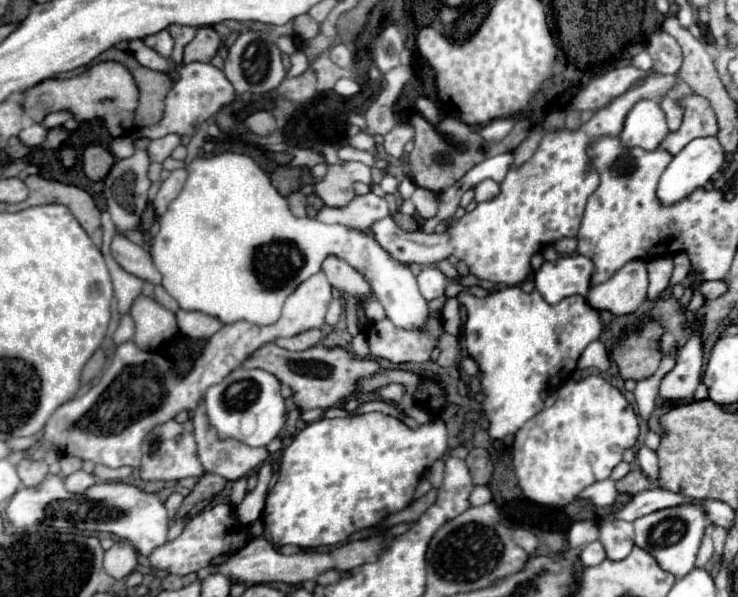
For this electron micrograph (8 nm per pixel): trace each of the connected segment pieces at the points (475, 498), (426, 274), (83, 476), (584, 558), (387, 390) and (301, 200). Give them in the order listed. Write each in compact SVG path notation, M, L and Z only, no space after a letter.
M475 486L475 490L471 492L471 506L481 506L491 502L491 490L489 486Z
M427 266L427 268L423 268L419 272L417 284L419 284L419 292L423 294L423 298L433 300L433 298L437 298L437 296L441 296L445 292L447 278L437 266Z
M77 470L77 472L73 472L73 474L69 474L65 478L65 488L69 492L73 492L73 494L81 494L81 490L87 490L89 486L93 486L93 482L95 482L93 474Z
M591 542L591 544L587 544L587 546L581 550L581 554L579 554L579 562L581 562L583 566L597 566L597 564L601 564L603 560L605 560L605 550L603 550L601 542Z
M389 384L389 386L377 390L377 394L379 394L383 400L387 400L387 402L399 402L401 396L403 396L403 392L405 392L405 388L403 388L401 384Z
M293 192L287 196L289 208L295 216L305 216L305 196L301 192Z

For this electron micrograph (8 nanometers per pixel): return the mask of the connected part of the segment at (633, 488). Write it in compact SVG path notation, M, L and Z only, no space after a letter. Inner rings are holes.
M629 472L625 478L617 480L617 490L627 494L637 494L645 490L645 474L643 472Z

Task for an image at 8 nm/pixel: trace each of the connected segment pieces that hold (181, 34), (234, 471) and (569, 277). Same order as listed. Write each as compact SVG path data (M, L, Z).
M169 26L167 30L169 30L169 34L171 34L173 40L175 40L175 48L173 48L173 56L171 56L171 58L173 58L175 64L181 64L183 48L195 38L197 28L193 28L193 26Z
M203 402L193 412L193 424L195 424L197 456L199 456L205 472L219 474L225 480L231 480L233 482L233 480L239 480L239 478L247 476L251 470L255 470L259 464L263 464L269 458L269 452L265 448L251 448L251 446L245 446L243 442L237 442L237 440L219 440L217 438L217 432L213 430L213 426L209 426L209 420L205 416Z
M583 254L561 256L555 262L543 262L535 272L535 288L549 304L557 304L573 294L587 296L593 270L593 260Z

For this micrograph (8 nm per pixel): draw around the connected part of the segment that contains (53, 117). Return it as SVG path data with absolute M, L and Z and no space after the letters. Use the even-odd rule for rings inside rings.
M61 110L61 112L53 112L53 114L49 114L41 124L47 126L47 128L55 128L55 126L65 124L65 122L71 120L71 118L73 118L73 112L71 112L71 110Z

